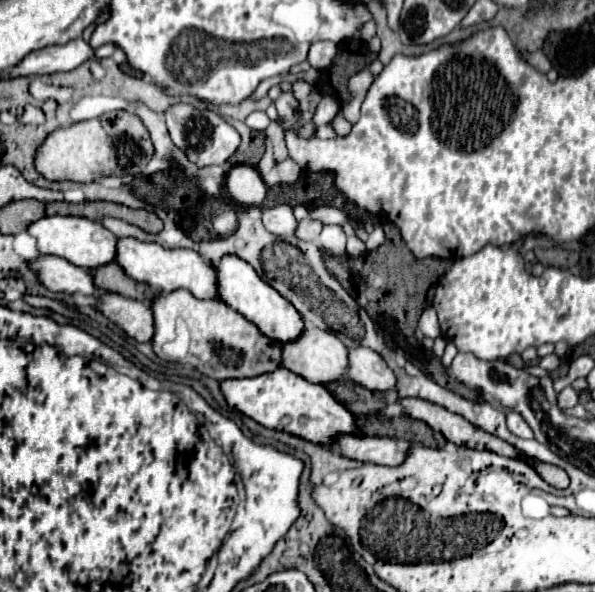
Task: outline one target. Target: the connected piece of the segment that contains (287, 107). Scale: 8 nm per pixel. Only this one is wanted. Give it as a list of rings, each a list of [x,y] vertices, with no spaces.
[[[282,92],[280,98],[274,104],[276,104],[278,114],[284,120],[284,124],[290,126],[290,128],[294,128],[294,118],[298,114],[298,100],[290,92]]]

